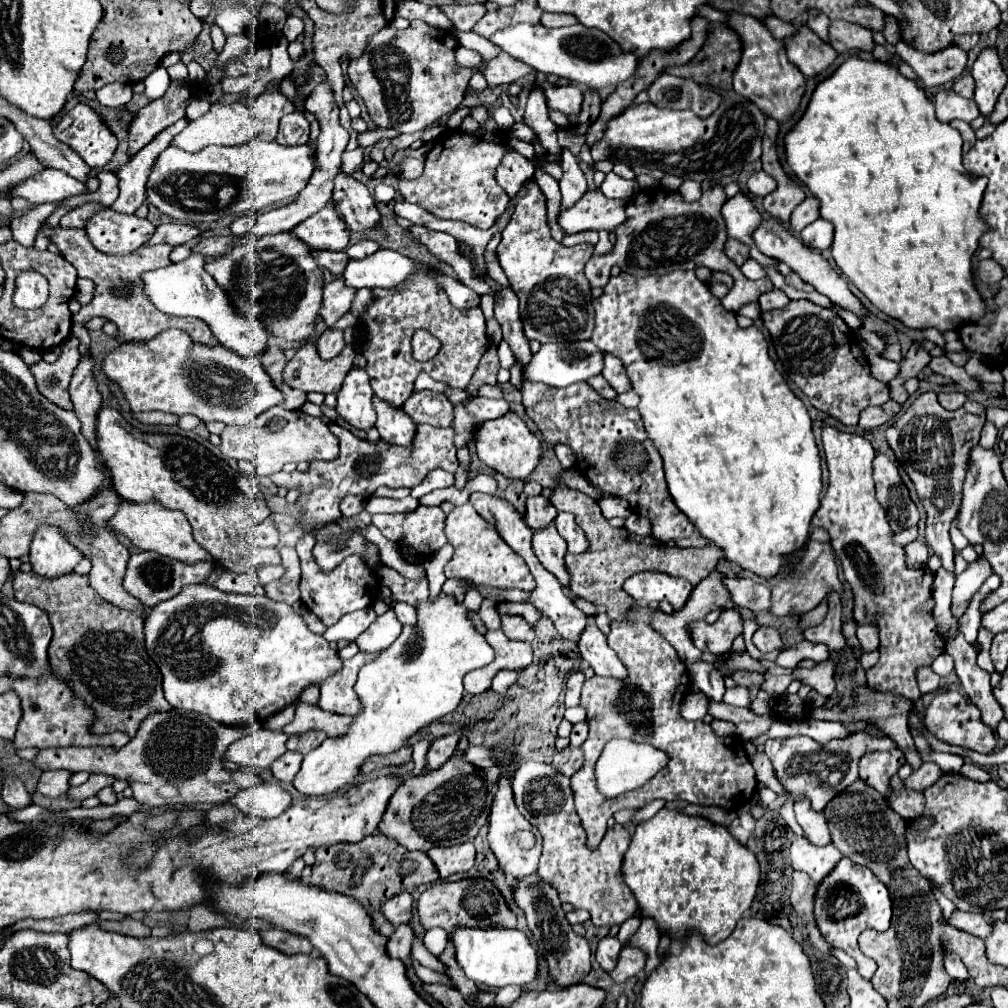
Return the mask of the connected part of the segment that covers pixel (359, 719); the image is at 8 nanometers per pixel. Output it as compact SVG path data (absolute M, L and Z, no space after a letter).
M438 594L436 600L426 600L416 606L418 612L418 624L416 628L402 628L402 634L394 640L394 644L378 656L372 664L366 664L358 672L356 680L356 694L360 698L362 710L354 716L352 724L348 726L346 734L340 738L326 738L316 750L308 752L304 756L302 768L294 778L294 788L304 796L332 796L340 792L344 786L352 784L368 758L372 756L386 756L408 744L408 740L432 724L434 720L440 720L442 716L456 710L464 686L462 678L466 672L474 668L482 668L484 664L490 664L494 660L494 652L490 644L484 640L482 634L478 634L472 628L472 622L466 618L466 608L462 604L456 604L452 596Z

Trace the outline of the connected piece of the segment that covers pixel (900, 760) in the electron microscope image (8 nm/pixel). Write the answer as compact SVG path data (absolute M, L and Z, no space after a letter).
M896 748L890 752L872 752L860 758L860 778L876 788L884 798L892 794L890 778L906 762L904 754Z

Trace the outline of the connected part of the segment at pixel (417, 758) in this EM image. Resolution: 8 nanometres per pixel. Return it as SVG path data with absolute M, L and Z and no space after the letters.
M422 738L422 740L418 740L416 746L412 746L412 748L414 748L414 774L420 774L420 770L422 770L424 764L426 764L426 752L428 752L428 748L430 748L430 740Z

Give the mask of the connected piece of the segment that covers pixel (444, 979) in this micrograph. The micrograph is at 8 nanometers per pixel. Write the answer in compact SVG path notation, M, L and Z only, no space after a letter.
M414 960L414 970L418 974L418 978L426 984L448 984L448 976L446 974L440 974L440 972L434 972L434 970L428 970L424 966L420 966L416 960Z

